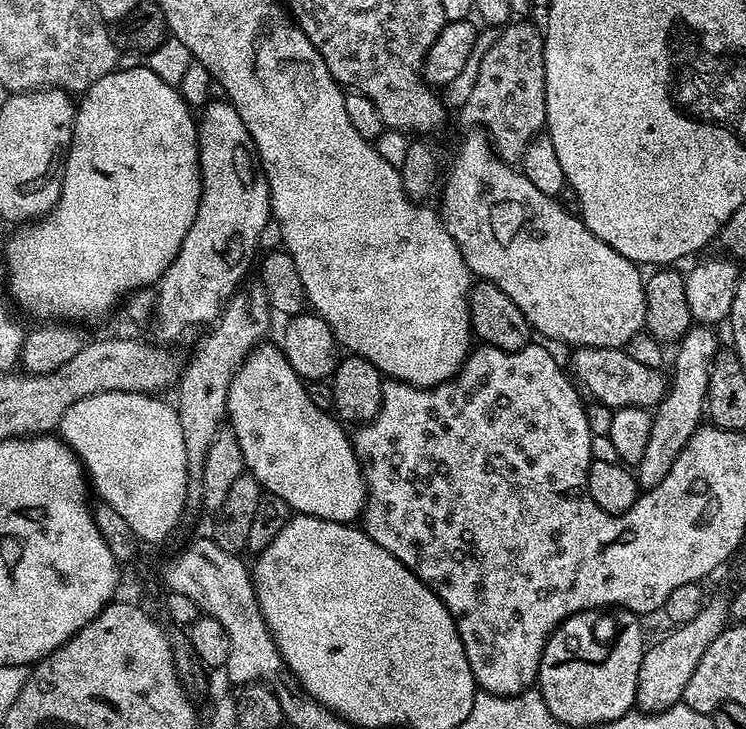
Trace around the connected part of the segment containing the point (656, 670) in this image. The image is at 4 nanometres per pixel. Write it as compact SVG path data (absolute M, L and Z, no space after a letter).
M709 595L704 601L702 610L698 610L698 618L671 629L669 636L661 638L657 644L649 643L644 649L642 666L638 670L638 690L636 704L645 712L661 712L684 699L686 682L690 682L690 674L694 674L698 662L702 662L702 654L718 634L728 627L729 597Z

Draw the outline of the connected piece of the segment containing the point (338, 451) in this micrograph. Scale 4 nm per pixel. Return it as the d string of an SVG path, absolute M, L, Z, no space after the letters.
M261 342L245 356L228 390L226 424L238 438L245 469L260 483L265 493L282 498L293 513L313 516L339 524L352 524L363 513L368 490L364 470L352 448L345 425L332 412L323 412L310 402L305 381L284 357L283 347Z

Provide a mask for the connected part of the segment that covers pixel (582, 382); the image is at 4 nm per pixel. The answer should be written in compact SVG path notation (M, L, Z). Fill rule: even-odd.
M577 347L572 356L571 375L575 383L579 385L585 393L592 395L591 399L597 404L604 404L607 408L646 408L655 409L666 391L666 376L661 369L642 366L635 358L630 358L630 354L624 348L582 348Z

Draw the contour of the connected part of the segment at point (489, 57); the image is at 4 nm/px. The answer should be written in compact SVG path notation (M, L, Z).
M512 22L507 25L499 33L500 36L488 49L484 52L484 57L480 60L480 65L476 68L476 81L472 84L472 89L468 92L468 101L464 104L464 109L461 110L460 116L465 120L466 123L472 124L468 126L479 126L486 133L489 140L492 141L492 149L496 152L497 156L502 160L509 162L518 162L523 158L526 146L531 142L536 136L541 135L542 129L547 125L548 119L546 118L546 74L544 73L544 37L542 35L541 29L535 28L532 24L524 24L528 22Z

